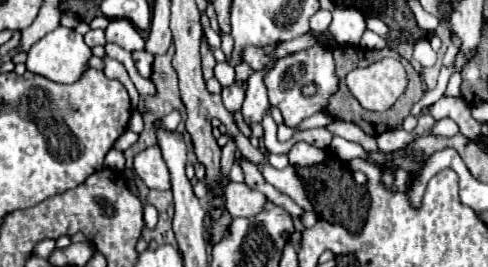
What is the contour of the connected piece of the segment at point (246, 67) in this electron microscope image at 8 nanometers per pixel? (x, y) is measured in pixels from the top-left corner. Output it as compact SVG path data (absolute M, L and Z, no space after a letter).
M244 60L242 62L238 62L236 66L234 66L234 70L236 70L236 82L240 82L242 84L242 88L246 90L246 80L250 78L250 72L254 72L252 68L250 68L250 64L246 64Z

